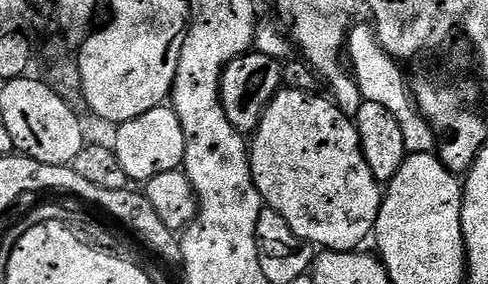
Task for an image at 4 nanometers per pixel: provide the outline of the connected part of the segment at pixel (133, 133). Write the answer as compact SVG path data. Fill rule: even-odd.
M167 104L146 111L146 115L138 115L138 119L122 123L115 133L114 148L118 155L118 163L122 163L122 171L126 171L129 182L143 183L154 179L154 175L174 171L184 164L186 135L182 131L178 115Z

